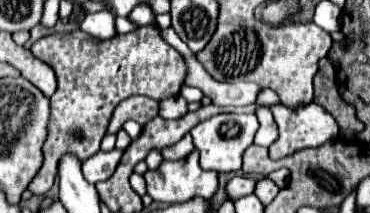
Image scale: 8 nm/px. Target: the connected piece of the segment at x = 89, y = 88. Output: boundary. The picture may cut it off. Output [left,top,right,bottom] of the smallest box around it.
[27,26,185,196]

